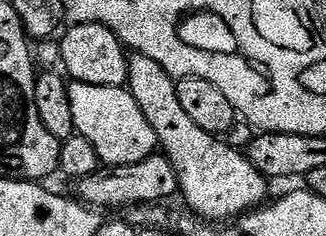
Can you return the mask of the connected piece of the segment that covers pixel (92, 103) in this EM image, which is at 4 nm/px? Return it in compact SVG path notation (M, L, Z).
M69 83L71 117L75 117L76 134L91 141L105 167L130 167L158 150L155 129L143 117L143 109L125 87L104 87L86 83Z

